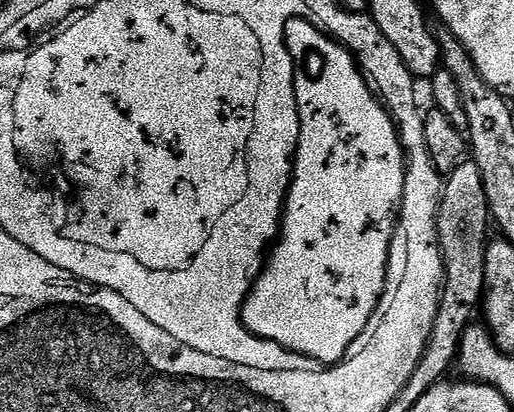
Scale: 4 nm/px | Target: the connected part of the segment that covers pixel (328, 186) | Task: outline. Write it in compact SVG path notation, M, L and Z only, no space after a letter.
M306 17L288 20L283 29L283 40L287 44L287 50L291 53L293 89L297 100L297 112L299 113L299 140L293 159L293 181L287 192L287 201L283 208L281 229L277 235L277 241L270 247L263 264L263 270L255 279L255 283L251 285L247 299L243 301L241 317L243 327L249 333L256 334L258 338L264 338L267 342L276 342L281 348L291 350L294 354L303 354L306 358L310 358L312 363L328 367L336 365L348 357L352 347L364 337L369 320L375 309L379 307L379 298L385 288L389 244L395 231L395 224L399 216L399 205L403 195L405 159L403 157L403 146L399 143L399 131L395 128L395 121L383 107L382 102L375 97L371 87L363 79L363 73L359 71L359 67L356 66L354 58L351 57L351 53L347 49L339 45L334 38L324 34L314 21L308 20Z

